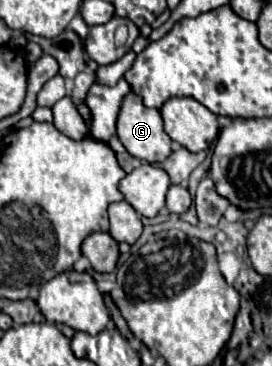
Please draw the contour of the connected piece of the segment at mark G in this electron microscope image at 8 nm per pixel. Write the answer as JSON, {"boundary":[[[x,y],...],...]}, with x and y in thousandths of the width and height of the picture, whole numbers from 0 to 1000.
{"boundary":[[[493,251],[463,257],[434,317],[434,377],[456,404],[551,448],[603,443],[632,415],[632,383],[596,350],[596,317],[566,295],[537,295]]]}

